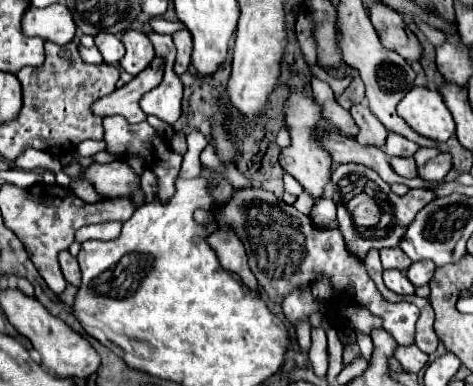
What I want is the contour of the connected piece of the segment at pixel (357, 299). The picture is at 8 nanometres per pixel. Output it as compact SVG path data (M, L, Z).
M261 187L235 189L229 201L215 207L215 219L225 231L233 229L237 233L245 245L253 275L273 303L281 305L283 299L299 285L311 285L319 279L329 279L333 285L333 299L329 301L327 315L333 323L341 321L339 307L349 299L351 303L369 309L375 317L381 317L383 329L393 335L397 345L415 343L415 323L419 319L419 309L411 303L385 301L377 291L373 279L367 275L363 261L347 251L339 229L315 227L311 217L299 213L293 205L287 205L271 191Z

